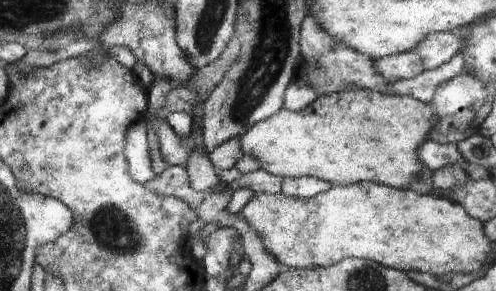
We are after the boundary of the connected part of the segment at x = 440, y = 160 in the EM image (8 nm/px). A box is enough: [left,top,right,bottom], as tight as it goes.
[419,138,467,172]

